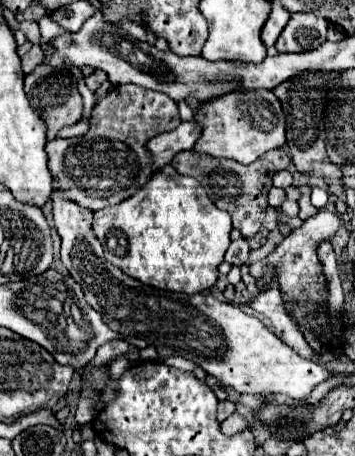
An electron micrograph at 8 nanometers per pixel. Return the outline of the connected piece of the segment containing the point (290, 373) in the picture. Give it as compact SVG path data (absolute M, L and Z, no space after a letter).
M53 179L53 187L55 187L55 191L51 195L51 201L53 201L55 229L59 231L59 237L61 237L61 261L69 269L71 277L77 283L81 283L89 305L105 319L105 323L113 331L121 333L123 337L145 339L147 345L153 345L157 349L159 359L167 359L171 355L185 357L185 359L193 361L195 365L199 365L205 373L217 377L225 387L231 387L237 393L251 393L251 395L283 393L283 395L291 397L293 401L305 401L319 383L323 383L331 377L331 373L323 365L301 359L291 347L281 343L281 339L277 339L265 327L265 323L261 319L247 315L241 307L223 303L211 295L201 295L201 293L187 295L187 293L171 293L171 291L153 289L153 287L125 275L119 267L109 265L105 261L103 247L95 239L95 233L91 229L93 211L67 199L65 193L57 187L57 179Z

